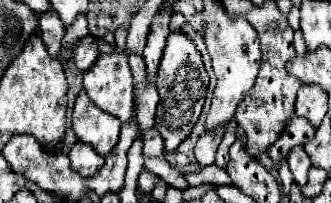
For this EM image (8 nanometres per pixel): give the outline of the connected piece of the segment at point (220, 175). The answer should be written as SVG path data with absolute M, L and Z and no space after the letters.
M209 166L209 168L203 168L199 172L191 172L191 174L185 174L189 186L199 186L199 184L205 184L205 182L211 182L211 184L225 184L225 186L233 186L231 178L227 176L225 170L217 168L217 166Z

